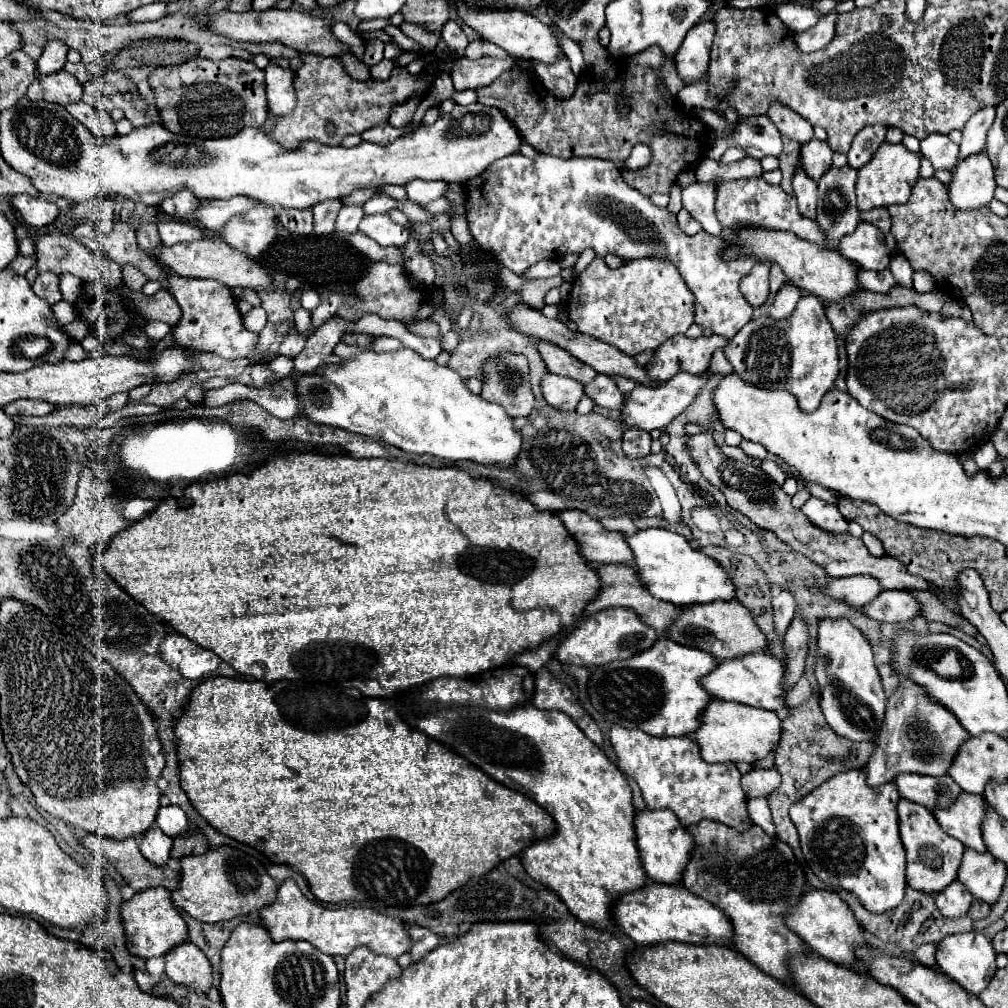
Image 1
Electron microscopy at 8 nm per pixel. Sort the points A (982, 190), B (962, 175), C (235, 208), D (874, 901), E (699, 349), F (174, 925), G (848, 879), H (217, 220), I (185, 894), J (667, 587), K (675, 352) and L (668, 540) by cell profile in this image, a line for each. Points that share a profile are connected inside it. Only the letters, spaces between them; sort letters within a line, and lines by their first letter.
A B
C H
D G
E K
F
I
J L

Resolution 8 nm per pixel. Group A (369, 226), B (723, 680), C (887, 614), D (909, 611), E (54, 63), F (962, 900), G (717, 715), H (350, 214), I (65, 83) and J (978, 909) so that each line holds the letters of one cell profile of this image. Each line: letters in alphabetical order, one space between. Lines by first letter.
A
B
C D
E
F
G
H
I
J

